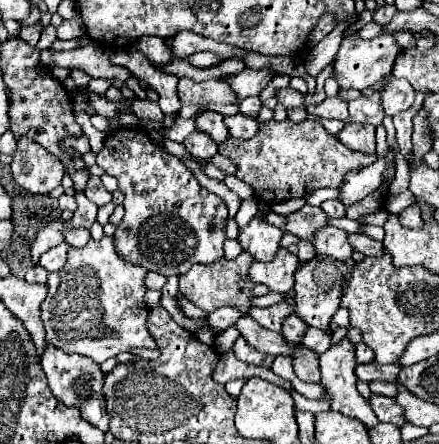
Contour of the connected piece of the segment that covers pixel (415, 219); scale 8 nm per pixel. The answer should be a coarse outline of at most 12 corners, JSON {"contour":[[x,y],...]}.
{"contour":[[412,205],[398,213],[400,223],[409,228],[422,226],[421,210]]}

